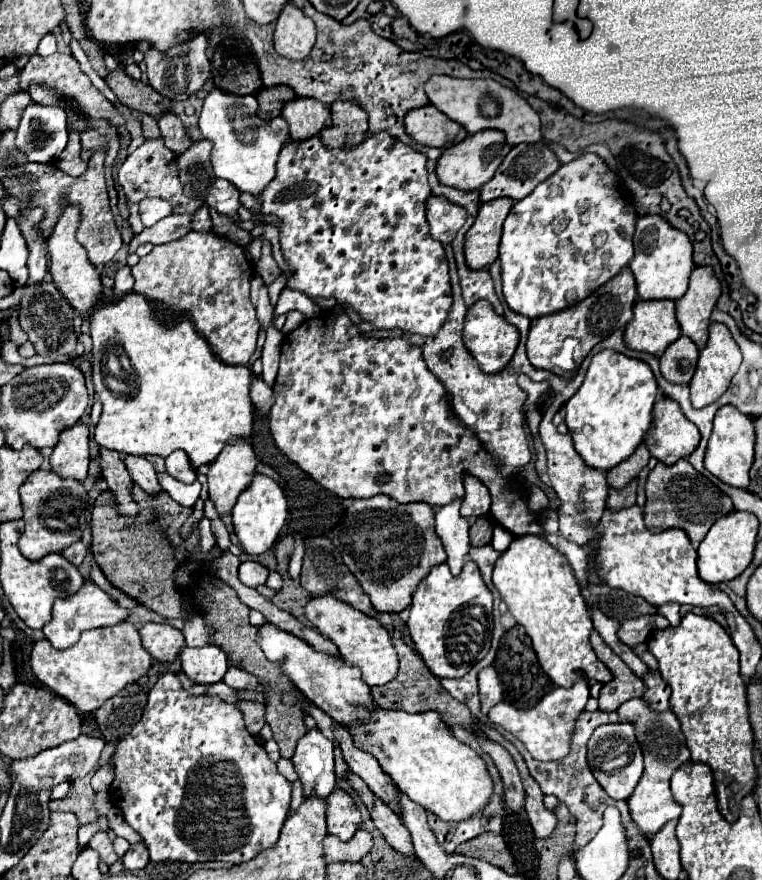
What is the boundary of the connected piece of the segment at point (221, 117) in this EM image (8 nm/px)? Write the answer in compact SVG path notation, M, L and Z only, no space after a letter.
M213 88L205 98L199 114L199 130L203 138L213 142L213 170L217 178L229 180L241 192L259 196L265 186L275 178L275 166L279 152L289 140L287 122L279 116L275 120L261 120L257 116L255 96L231 96L219 88Z

